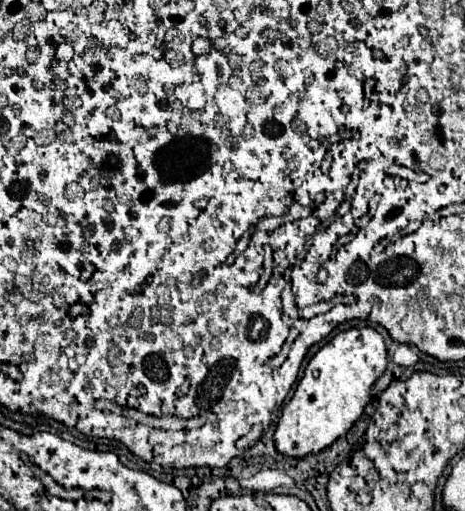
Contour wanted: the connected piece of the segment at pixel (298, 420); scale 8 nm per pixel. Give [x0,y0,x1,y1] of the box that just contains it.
[276,327,388,457]

